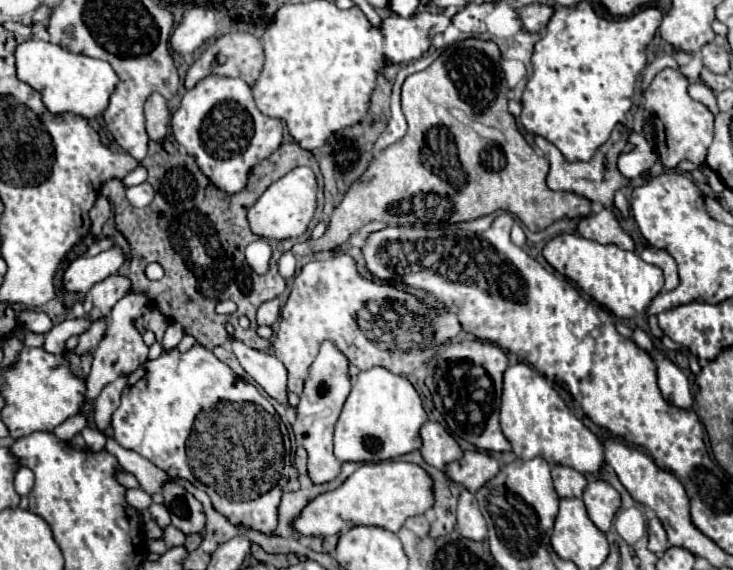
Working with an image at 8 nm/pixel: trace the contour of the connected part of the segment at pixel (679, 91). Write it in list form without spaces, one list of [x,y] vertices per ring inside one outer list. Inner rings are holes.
[[[665,68],[653,78],[643,94],[643,106],[651,112],[657,132],[657,154],[667,168],[675,168],[683,160],[703,166],[707,148],[713,142],[713,114],[687,94],[687,86],[689,82],[679,70]]]

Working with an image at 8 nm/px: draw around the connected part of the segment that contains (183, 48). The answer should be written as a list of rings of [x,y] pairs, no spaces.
[[[195,6],[185,14],[183,22],[171,34],[171,50],[187,56],[193,54],[201,44],[215,36],[215,14],[213,10],[201,10]]]

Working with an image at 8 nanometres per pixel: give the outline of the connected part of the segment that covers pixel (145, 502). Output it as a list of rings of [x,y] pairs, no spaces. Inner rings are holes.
[[[141,488],[127,490],[127,492],[125,492],[125,500],[127,500],[129,506],[133,506],[133,508],[137,508],[137,510],[149,508],[149,504],[151,504],[151,496],[145,494]]]

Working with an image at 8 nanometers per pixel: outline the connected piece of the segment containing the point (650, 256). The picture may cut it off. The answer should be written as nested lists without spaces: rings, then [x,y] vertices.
[[[647,246],[639,256],[641,256],[645,262],[655,264],[655,266],[659,266],[659,268],[663,270],[663,276],[665,276],[665,288],[663,288],[663,290],[673,290],[673,288],[677,288],[677,282],[679,282],[677,264],[675,264],[675,260],[673,260],[665,250]]]

